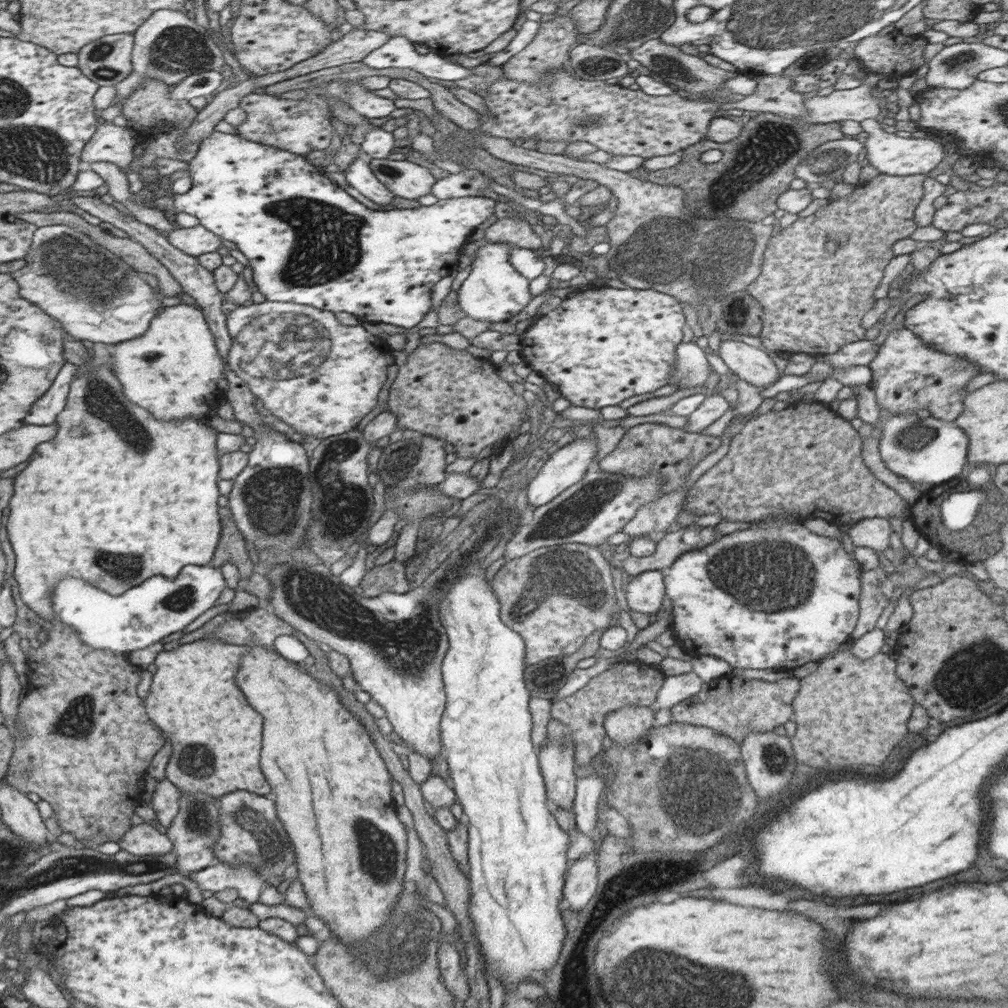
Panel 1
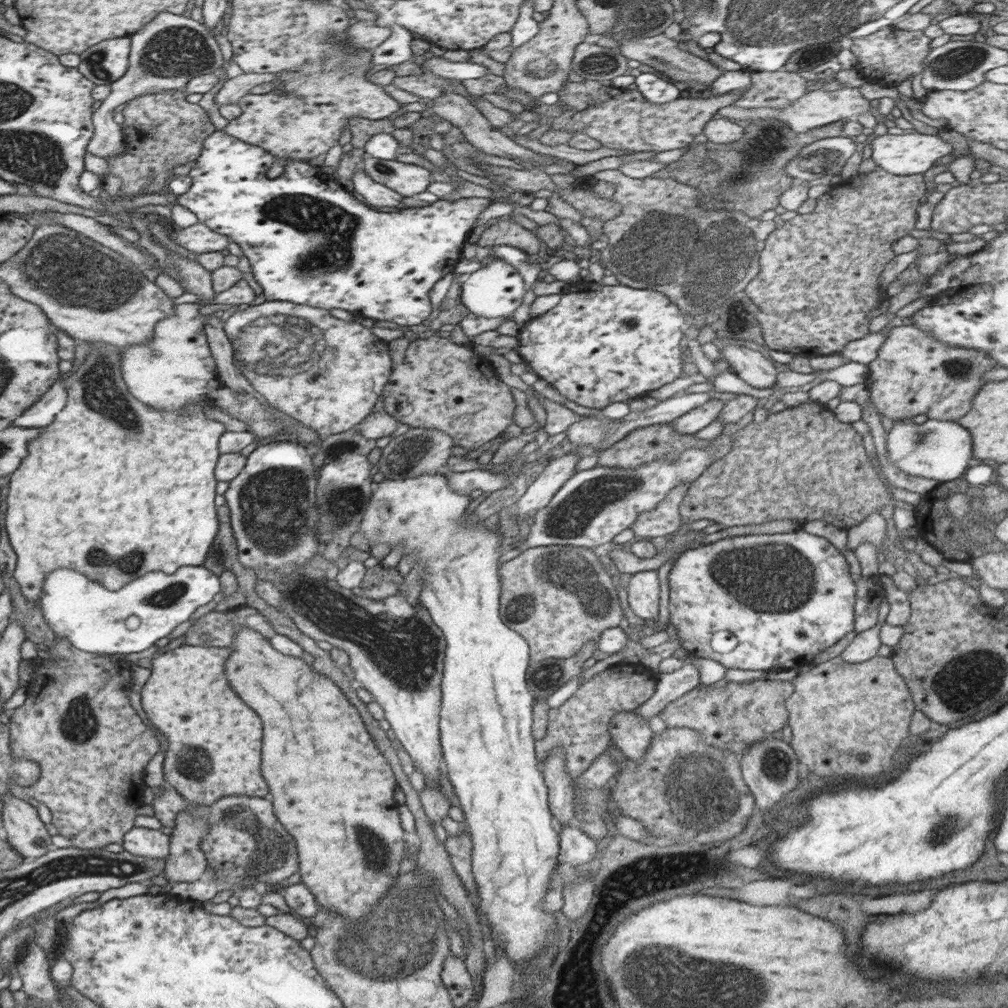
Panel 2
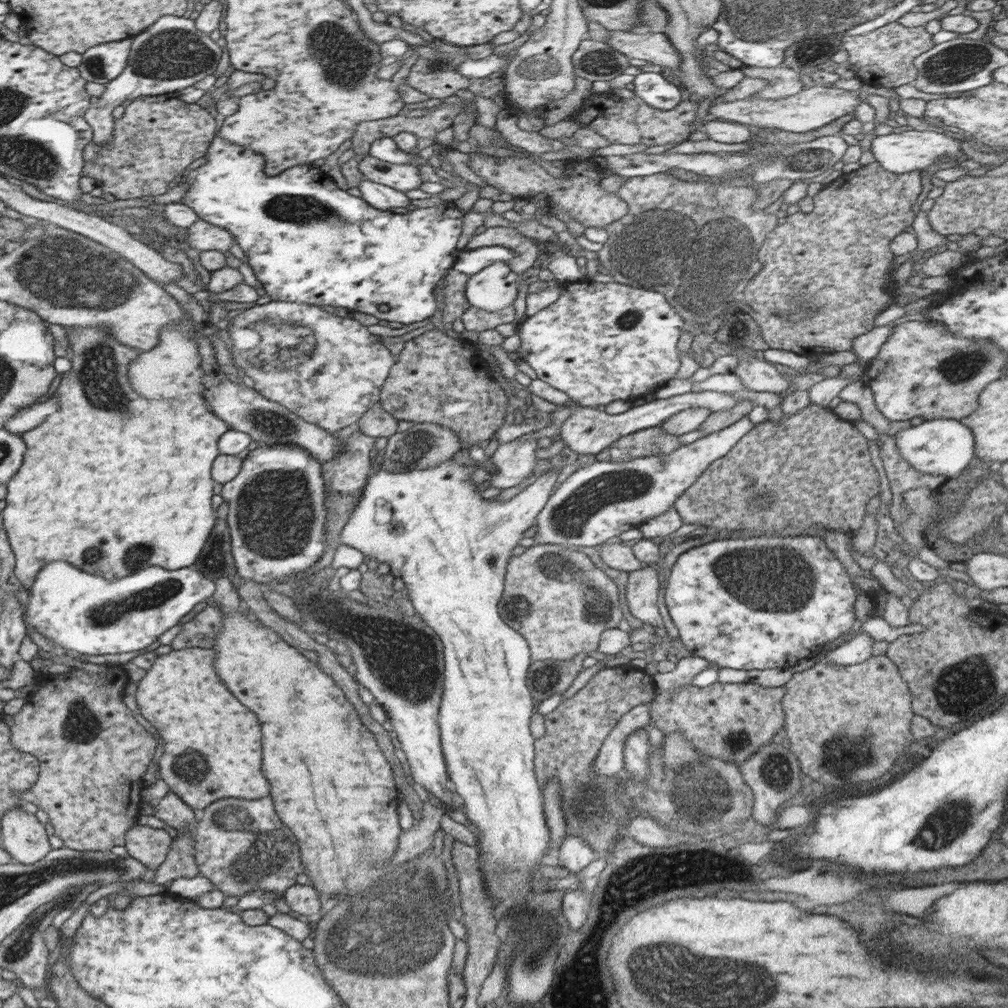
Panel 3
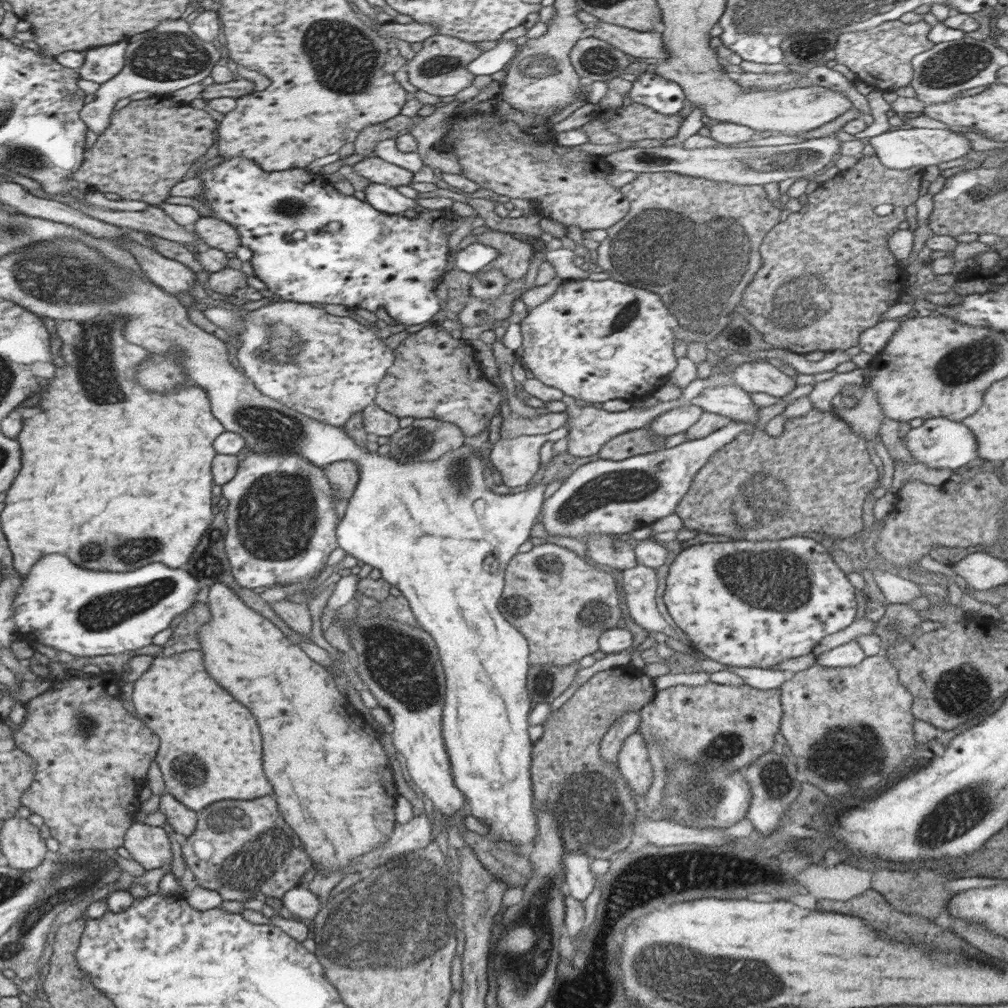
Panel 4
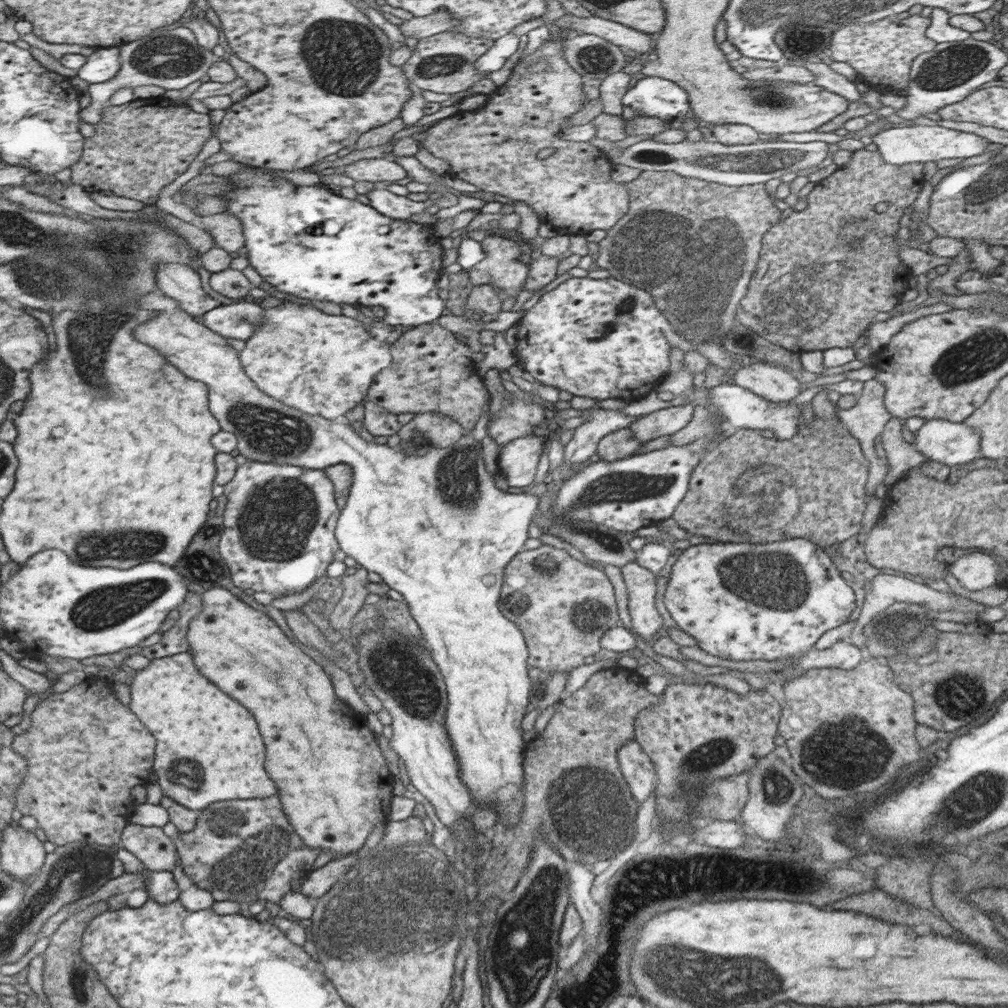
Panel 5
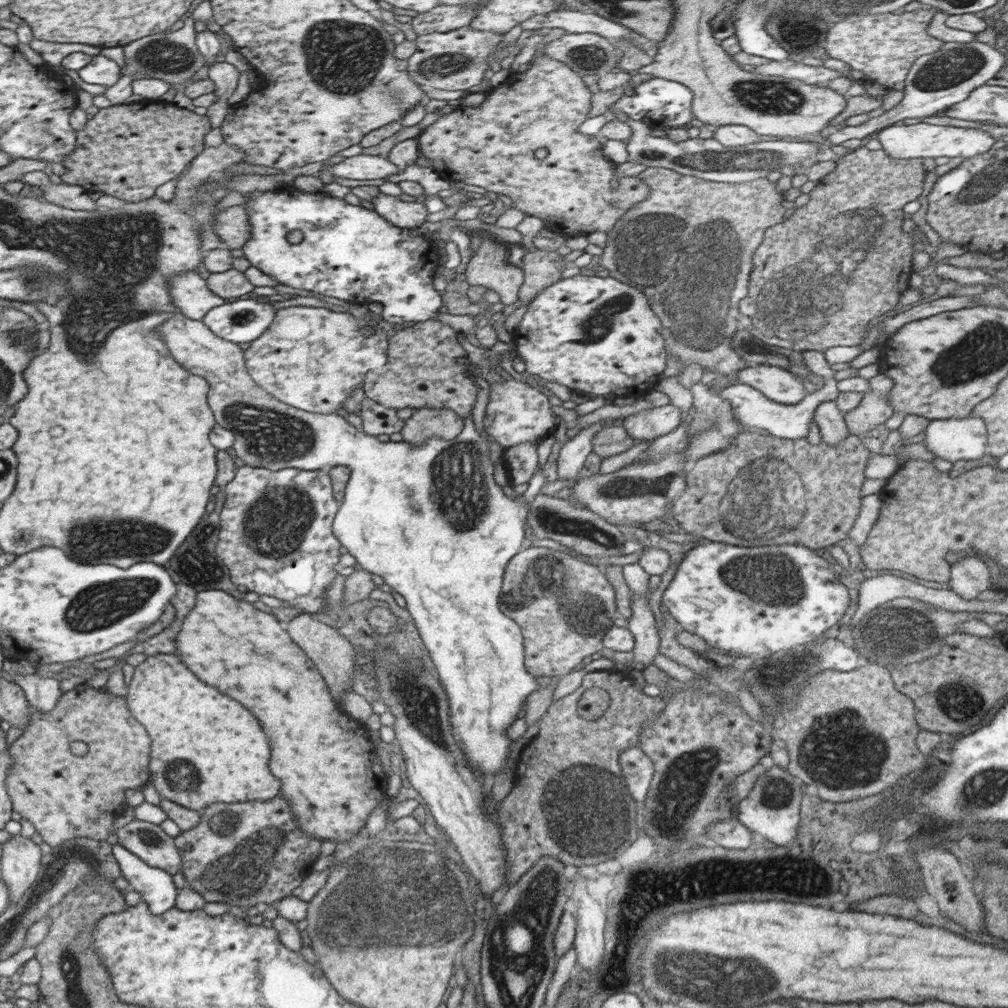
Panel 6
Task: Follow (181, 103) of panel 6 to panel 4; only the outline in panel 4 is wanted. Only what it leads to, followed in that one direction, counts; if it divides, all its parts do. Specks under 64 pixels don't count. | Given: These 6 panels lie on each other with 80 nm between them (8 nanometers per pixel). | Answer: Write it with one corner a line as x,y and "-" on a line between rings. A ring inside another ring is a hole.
185,16
158,23
153,29
130,37
125,52
125,65
122,70
100,85
94,93
94,100
84,105
80,112
81,120
92,132
102,135
108,129
114,105
122,98
128,98
136,92
151,92
154,95
167,95
190,84
201,82
214,66
225,56
212,41
198,38
186,22

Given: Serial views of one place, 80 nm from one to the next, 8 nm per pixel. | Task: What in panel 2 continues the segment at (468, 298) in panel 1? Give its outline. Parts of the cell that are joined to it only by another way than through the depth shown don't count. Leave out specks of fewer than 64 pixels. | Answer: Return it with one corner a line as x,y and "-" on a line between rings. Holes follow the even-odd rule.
486,256
482,260
482,268
471,272
461,284
461,301
469,312
486,318
502,318
512,316
516,308
522,306
524,298
524,280
520,273
505,261

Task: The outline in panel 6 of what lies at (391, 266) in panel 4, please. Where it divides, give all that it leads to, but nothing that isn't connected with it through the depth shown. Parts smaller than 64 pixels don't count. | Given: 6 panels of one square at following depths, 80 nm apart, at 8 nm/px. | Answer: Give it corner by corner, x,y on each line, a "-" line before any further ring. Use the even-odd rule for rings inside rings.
283,188
273,192
250,192
246,196
250,200
243,205
251,235
242,248
244,257
252,267
268,274
279,284
354,303
380,302
386,310
384,316
388,324
424,322
439,314
443,300
432,287
432,281
440,258
428,235
412,234
412,229
394,226
374,209
348,204
323,192
310,194
296,188
-
294,230
302,232
303,238
298,244
291,244
286,237

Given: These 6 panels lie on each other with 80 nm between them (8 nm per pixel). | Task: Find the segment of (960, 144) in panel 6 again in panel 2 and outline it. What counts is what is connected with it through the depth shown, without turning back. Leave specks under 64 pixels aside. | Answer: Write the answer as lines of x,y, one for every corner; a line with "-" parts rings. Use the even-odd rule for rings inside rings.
918,132
900,136
884,134
874,138
870,142
870,147
872,147
871,159
877,167
896,175
923,174
929,167
941,161
947,161
953,152
952,146
938,136
928,136

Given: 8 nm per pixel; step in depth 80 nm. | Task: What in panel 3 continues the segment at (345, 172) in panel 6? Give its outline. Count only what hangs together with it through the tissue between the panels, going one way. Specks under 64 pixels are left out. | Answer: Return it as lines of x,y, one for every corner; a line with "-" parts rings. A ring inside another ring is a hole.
368,155
358,164
360,176
371,182
388,186
399,192
416,190
423,184
417,166
390,164

